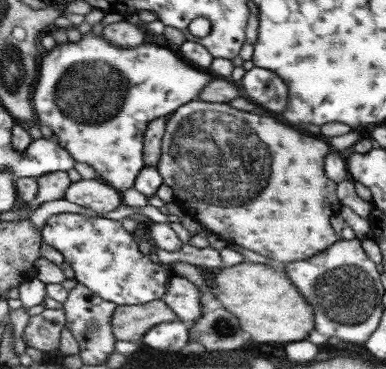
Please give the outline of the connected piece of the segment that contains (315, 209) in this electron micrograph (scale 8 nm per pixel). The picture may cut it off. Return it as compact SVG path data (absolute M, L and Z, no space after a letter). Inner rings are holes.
M193 99L193 102L183 104L166 117L160 146L161 153L155 167L162 184L171 187L173 202L185 214L199 222L207 232L219 235L230 246L237 245L282 265L294 260L305 260L337 241L336 234L329 225L329 218L338 212L342 204L337 198L335 184L323 176L323 156L329 152L325 142L313 136L305 136L291 126L275 122L273 118L241 112L231 108L229 104L209 104ZM259 140L263 142L263 174Z

